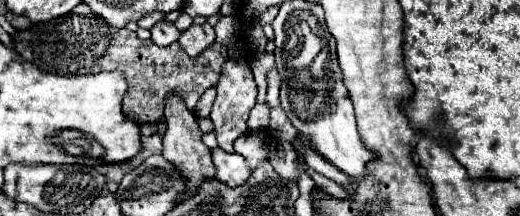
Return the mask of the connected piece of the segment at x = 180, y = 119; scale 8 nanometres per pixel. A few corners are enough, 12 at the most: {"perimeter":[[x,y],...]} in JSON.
{"perimeter":[[177,92],[165,98],[163,154],[187,176],[189,198],[215,176],[195,114]]}

